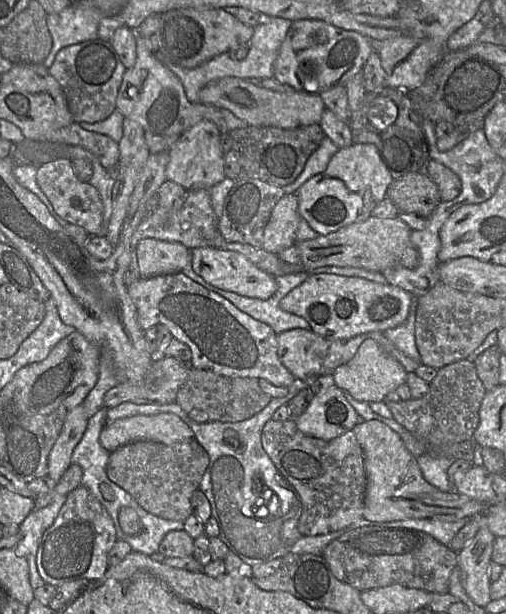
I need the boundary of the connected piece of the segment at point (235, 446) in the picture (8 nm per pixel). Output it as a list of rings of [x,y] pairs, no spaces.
[[[288,390],[288,394],[287,394],[287,395],[286,395],[286,396],[285,396],[285,397],[280,397],[280,398],[272,398],[272,399],[271,399],[271,400],[270,400],[270,402],[269,402],[269,403],[268,403],[268,405],[267,405],[267,406],[266,406],[266,407],[265,407],[265,408],[263,408],[263,409],[262,409],[262,410],[261,410],[261,411],[260,411],[260,412],[258,412],[258,413],[256,413],[256,414],[255,414],[255,415],[254,415],[254,416],[252,416],[252,417],[251,417],[251,418],[249,418],[249,419],[247,419],[247,420],[243,420],[243,421],[240,421],[240,422],[218,422],[218,421],[214,421],[214,422],[206,422],[206,423],[198,423],[198,422],[195,422],[195,421],[193,421],[193,420],[192,420],[192,419],[190,419],[190,418],[189,418],[189,417],[188,417],[188,415],[187,415],[187,414],[186,414],[186,412],[185,412],[185,411],[184,411],[184,410],[183,410],[183,409],[182,409],[182,408],[180,408],[180,409],[179,409],[179,410],[178,410],[178,411],[171,411],[171,410],[169,410],[169,411],[164,411],[164,410],[160,410],[160,411],[159,411],[159,412],[157,412],[157,413],[140,413],[140,415],[154,415],[154,414],[158,414],[158,413],[173,413],[173,414],[175,414],[175,415],[177,415],[177,416],[178,416],[178,417],[179,417],[179,418],[180,418],[180,419],[181,419],[181,420],[182,420],[182,421],[183,421],[183,422],[185,422],[185,423],[186,423],[186,424],[187,424],[187,425],[188,425],[188,426],[189,426],[189,427],[190,427],[190,429],[191,429],[191,430],[192,430],[192,432],[193,432],[193,433],[194,433],[194,438],[195,438],[195,439],[196,439],[196,440],[197,440],[197,442],[198,442],[198,443],[199,443],[199,444],[200,444],[200,445],[201,445],[201,446],[202,446],[202,447],[203,447],[203,449],[204,449],[204,450],[205,450],[205,451],[206,451],[206,453],[207,453],[207,454],[208,454],[208,456],[209,456],[209,464],[208,464],[208,467],[207,467],[207,469],[206,469],[206,471],[205,471],[205,473],[204,473],[204,475],[203,475],[203,477],[202,477],[202,479],[201,479],[201,481],[200,481],[200,485],[199,485],[199,490],[200,490],[200,491],[201,491],[201,492],[203,492],[203,493],[204,493],[204,495],[205,495],[205,496],[206,496],[206,497],[207,497],[207,499],[208,499],[208,501],[209,501],[209,502],[210,502],[210,504],[211,504],[211,510],[212,510],[212,514],[211,514],[211,516],[213,516],[213,518],[215,518],[215,519],[216,519],[216,521],[217,521],[217,523],[218,523],[218,526],[219,526],[219,536],[218,536],[218,537],[219,537],[219,538],[220,538],[220,539],[221,539],[221,540],[222,540],[222,541],[223,541],[223,542],[224,542],[224,543],[225,543],[225,544],[226,544],[226,546],[227,546],[227,547],[228,547],[228,548],[229,548],[229,550],[230,550],[230,551],[232,551],[232,552],[234,552],[234,553],[235,553],[235,554],[236,554],[236,555],[237,555],[237,556],[239,556],[239,557],[240,557],[240,558],[241,558],[241,560],[242,560],[242,561],[243,561],[243,562],[244,562],[244,563],[245,563],[245,565],[246,565],[246,566],[247,566],[247,567],[252,567],[252,566],[255,566],[255,565],[258,565],[258,564],[262,564],[262,563],[265,563],[265,562],[268,562],[268,561],[271,561],[271,560],[273,560],[273,559],[277,559],[277,558],[283,558],[283,557],[284,557],[284,556],[286,556],[286,555],[287,555],[287,554],[289,554],[289,553],[290,553],[290,552],[291,552],[291,548],[292,548],[292,546],[293,546],[293,545],[294,545],[294,544],[295,544],[295,542],[296,542],[296,541],[297,541],[297,540],[299,540],[299,539],[300,539],[300,538],[301,538],[301,537],[302,537],[302,535],[301,535],[301,533],[300,533],[300,532],[299,532],[299,530],[298,530],[298,522],[299,522],[299,518],[300,518],[300,515],[301,515],[301,512],[302,512],[302,505],[301,505],[301,502],[300,502],[300,500],[299,500],[299,498],[298,498],[298,495],[297,495],[297,493],[296,493],[296,490],[295,490],[295,489],[294,489],[294,487],[293,487],[293,486],[292,486],[292,485],[291,485],[291,484],[290,484],[290,483],[289,483],[289,482],[288,482],[288,481],[287,481],[287,480],[286,480],[286,479],[285,479],[285,478],[284,478],[284,477],[283,477],[283,476],[282,476],[282,475],[281,475],[281,474],[280,474],[280,473],[279,473],[279,471],[278,471],[278,470],[277,470],[277,468],[276,468],[276,467],[275,467],[275,465],[274,465],[274,464],[273,464],[273,462],[272,462],[272,461],[271,461],[271,459],[270,459],[270,458],[269,458],[269,456],[268,456],[268,455],[267,455],[267,453],[266,453],[266,452],[265,452],[265,451],[264,451],[264,449],[263,449],[263,447],[262,447],[262,443],[261,443],[261,433],[262,433],[262,429],[263,429],[263,427],[264,427],[264,425],[265,425],[265,423],[266,423],[266,422],[267,422],[267,421],[269,421],[269,420],[270,420],[270,419],[272,419],[272,416],[273,416],[273,414],[274,414],[274,412],[275,412],[275,411],[276,411],[276,410],[277,410],[277,409],[278,409],[278,408],[279,408],[279,407],[280,407],[280,406],[282,406],[282,405],[287,405],[287,403],[288,403],[288,402],[289,402],[289,400],[290,400],[290,399],[291,399],[291,398],[292,398],[292,397],[293,397],[293,396],[294,396],[294,393],[293,393],[293,392],[292,392],[292,391],[289,391],[289,390]]]

